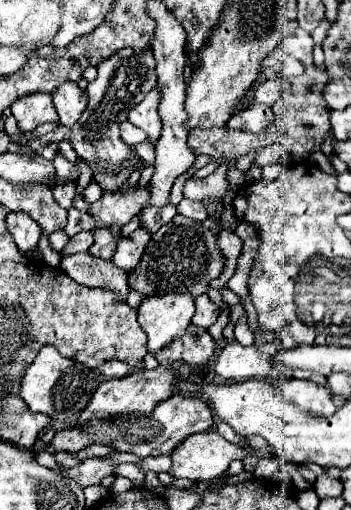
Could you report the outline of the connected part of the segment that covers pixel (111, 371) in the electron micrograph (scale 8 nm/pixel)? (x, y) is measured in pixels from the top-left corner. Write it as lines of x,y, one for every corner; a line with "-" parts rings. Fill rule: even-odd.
110,360
110,362
104,362
104,364
100,364
96,370
102,374
102,376
106,376
106,378
122,378
122,376
126,376
126,374
130,374
130,372
134,372
134,370
142,370
144,368
144,362
140,362
138,366
126,366
126,364
122,364
122,362
118,362
118,360

